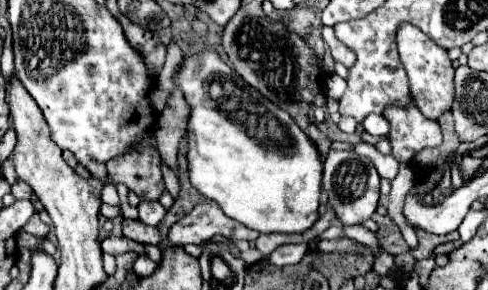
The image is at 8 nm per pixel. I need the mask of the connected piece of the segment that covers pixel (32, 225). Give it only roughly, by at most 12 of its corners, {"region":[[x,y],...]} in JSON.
{"region":[[35,213],[23,227],[35,237],[47,237],[51,227]]}

